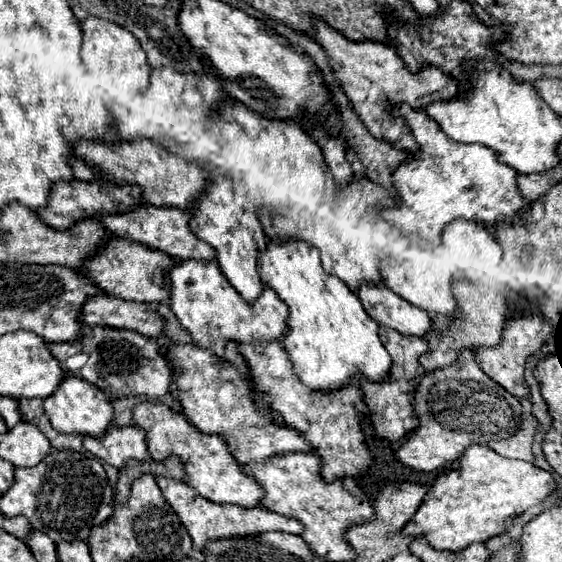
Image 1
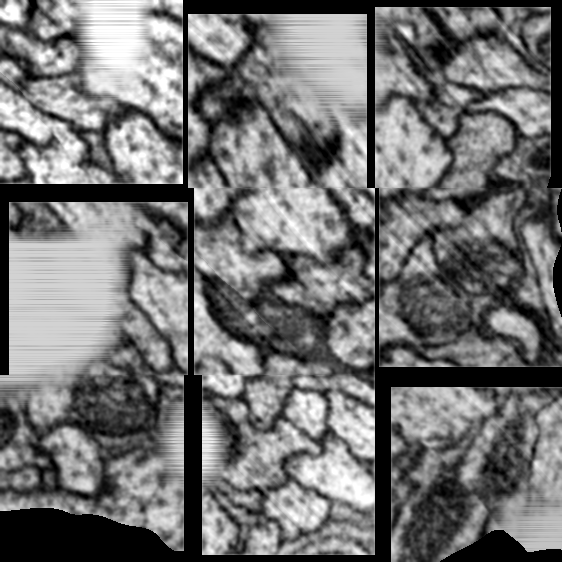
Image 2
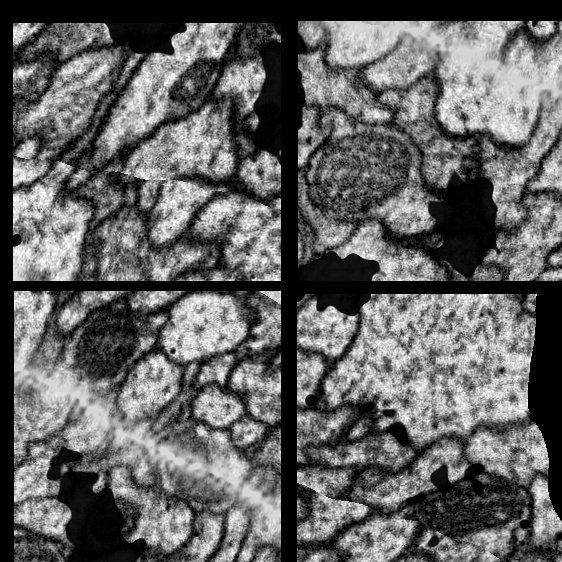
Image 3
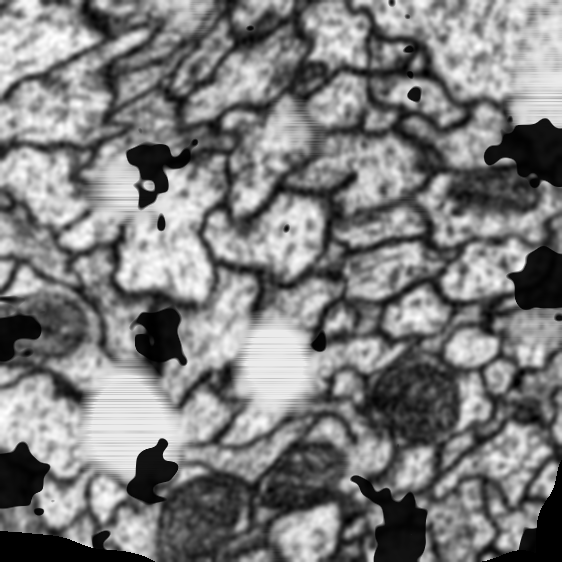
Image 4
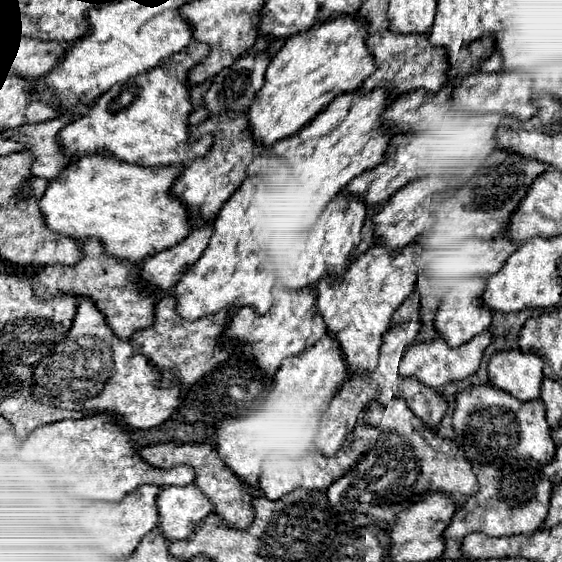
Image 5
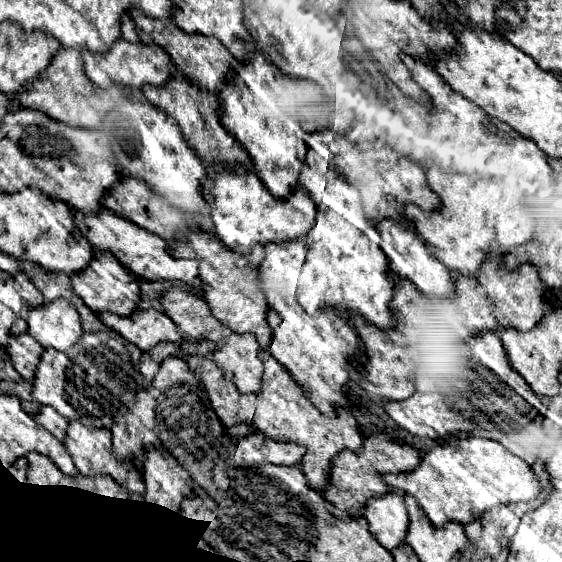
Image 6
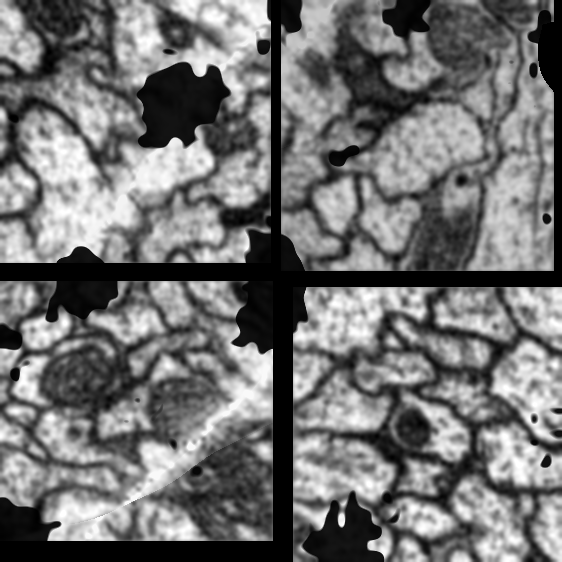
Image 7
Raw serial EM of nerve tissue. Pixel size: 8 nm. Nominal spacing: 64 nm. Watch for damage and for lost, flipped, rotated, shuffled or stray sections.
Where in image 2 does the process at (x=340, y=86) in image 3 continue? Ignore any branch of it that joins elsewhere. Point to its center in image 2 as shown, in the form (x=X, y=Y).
(x=404, y=223)

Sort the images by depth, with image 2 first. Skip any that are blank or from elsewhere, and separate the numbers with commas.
2, 5, 7, 6, 4, 1, 3

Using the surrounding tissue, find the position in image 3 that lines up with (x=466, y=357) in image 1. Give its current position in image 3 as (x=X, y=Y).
(x=346, y=107)

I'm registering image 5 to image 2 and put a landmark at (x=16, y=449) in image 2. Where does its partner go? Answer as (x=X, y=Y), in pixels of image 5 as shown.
(x=493, y=513)

